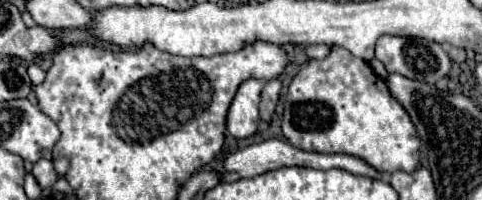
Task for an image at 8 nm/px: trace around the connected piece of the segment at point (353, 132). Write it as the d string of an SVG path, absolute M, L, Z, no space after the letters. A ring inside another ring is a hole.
M331 46L331 52L323 60L309 60L301 64L287 90L281 128L285 138L301 150L353 154L363 158L369 166L377 168L379 172L413 172L419 166L421 140L417 138L415 124L411 122L407 110L389 94L389 88L381 82L381 78L365 60L353 56L341 46Z

